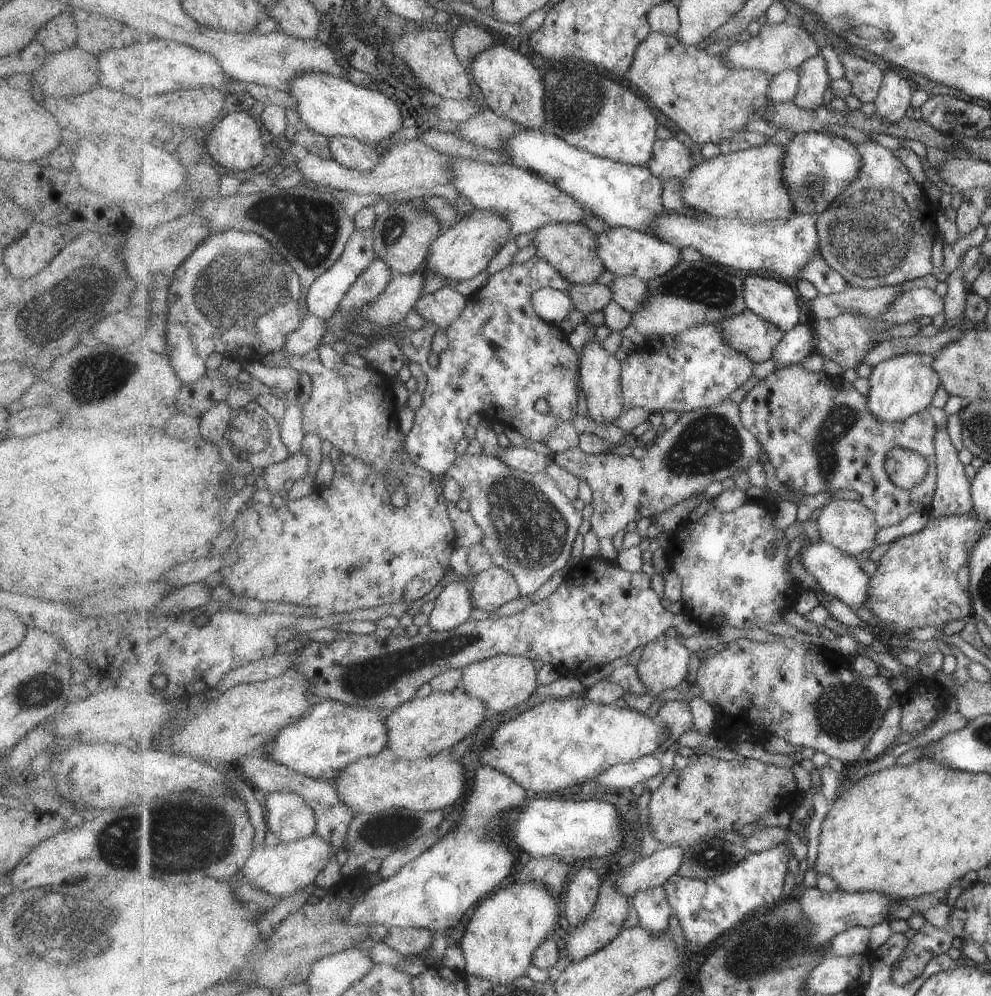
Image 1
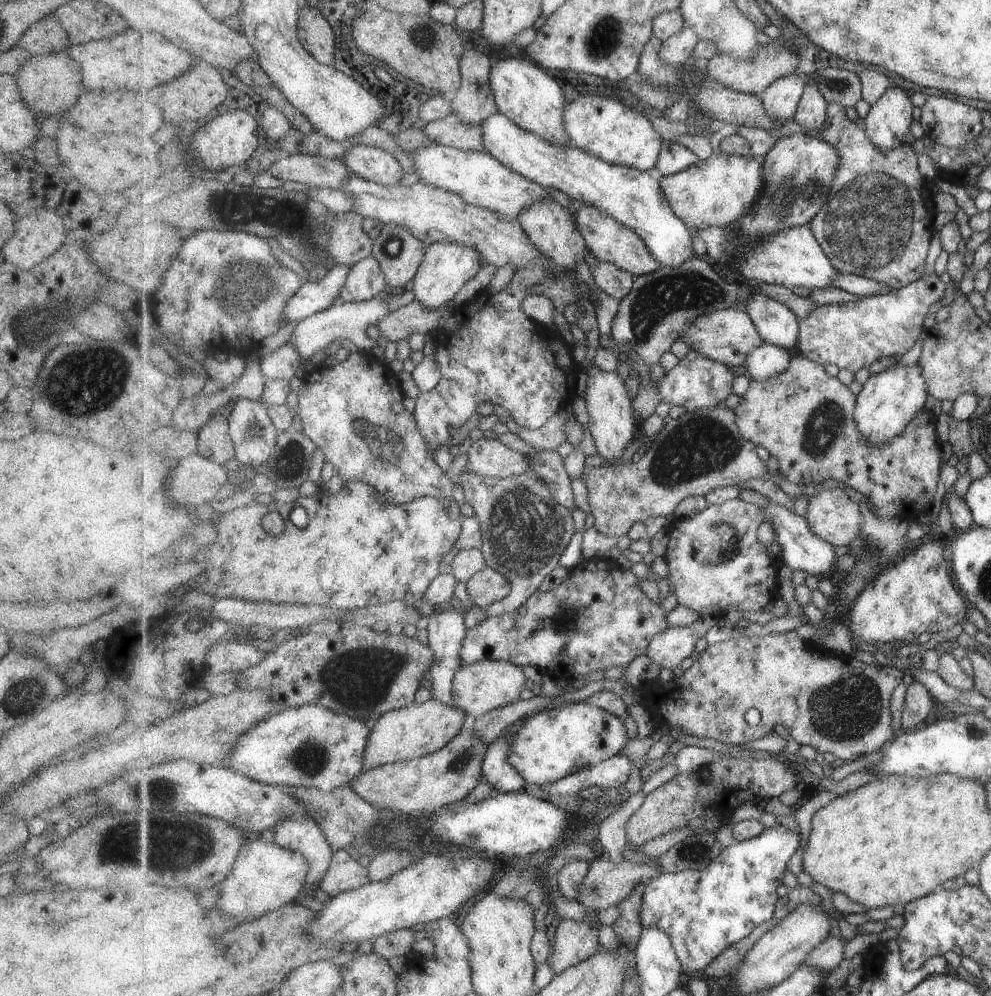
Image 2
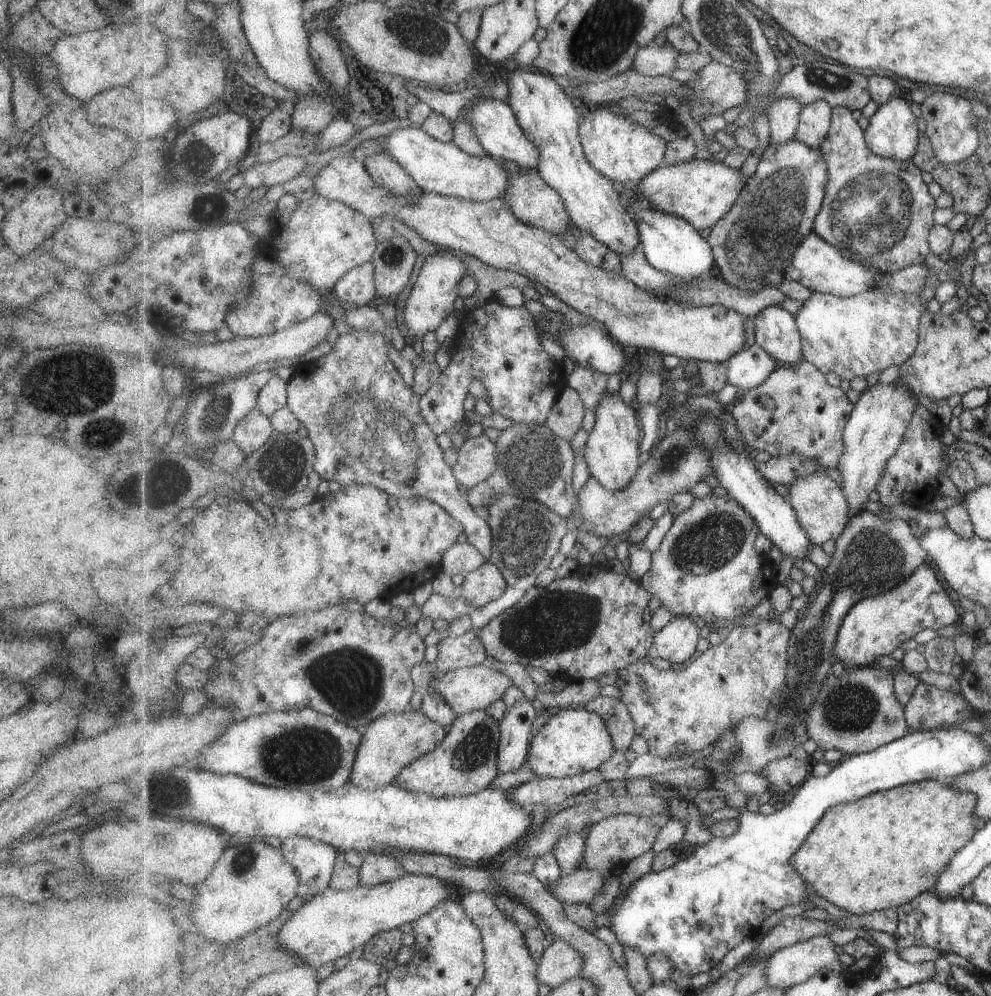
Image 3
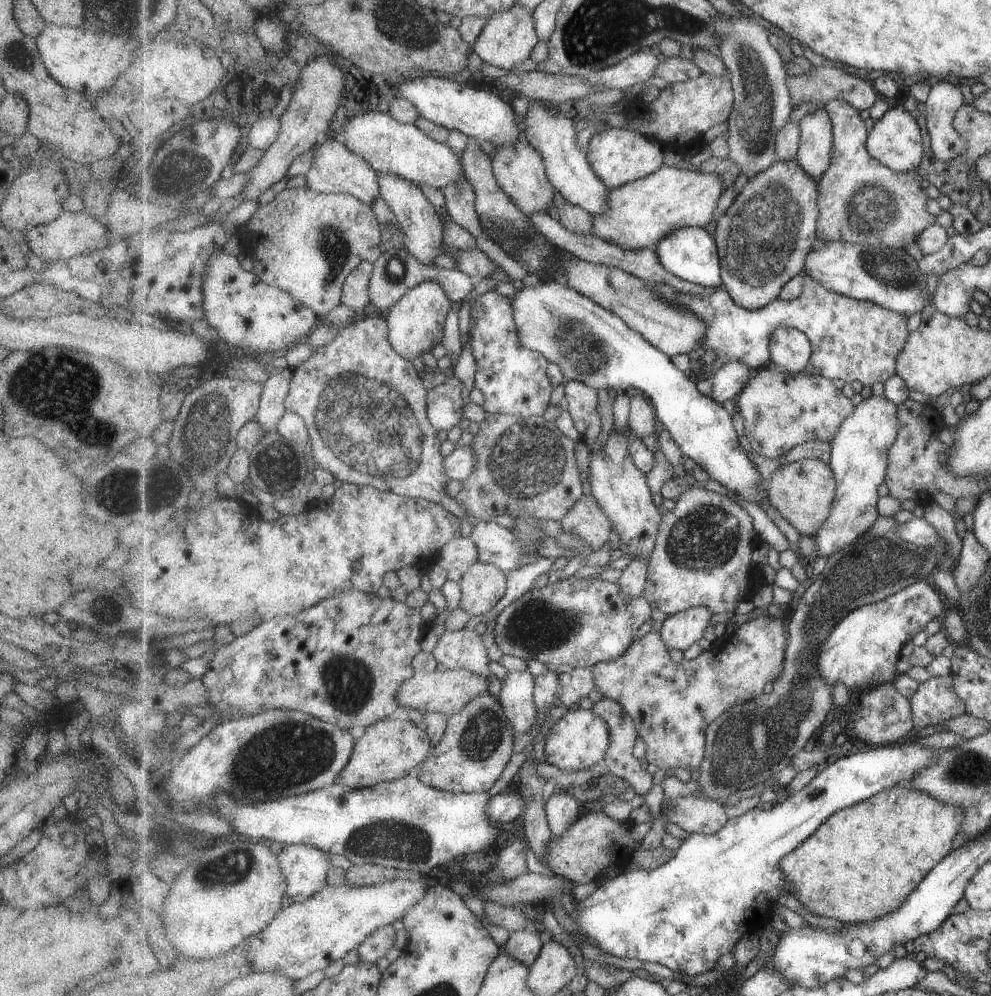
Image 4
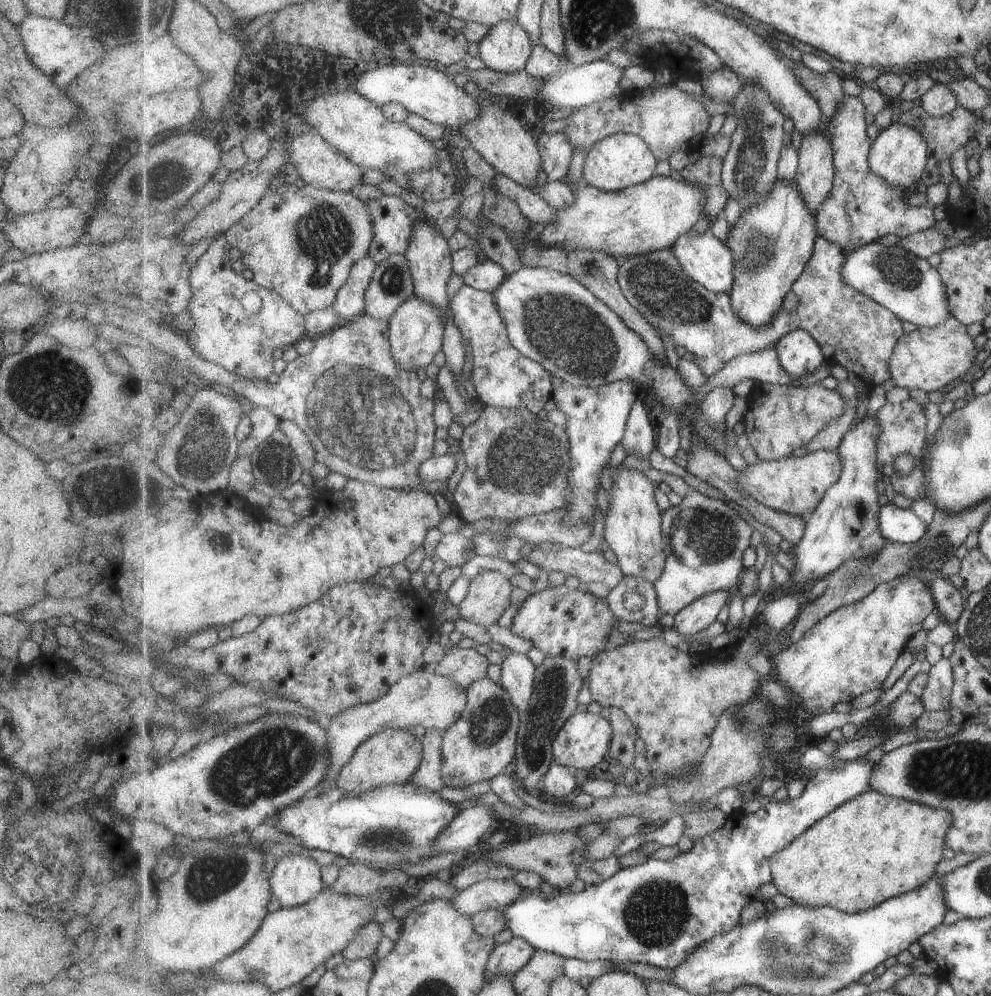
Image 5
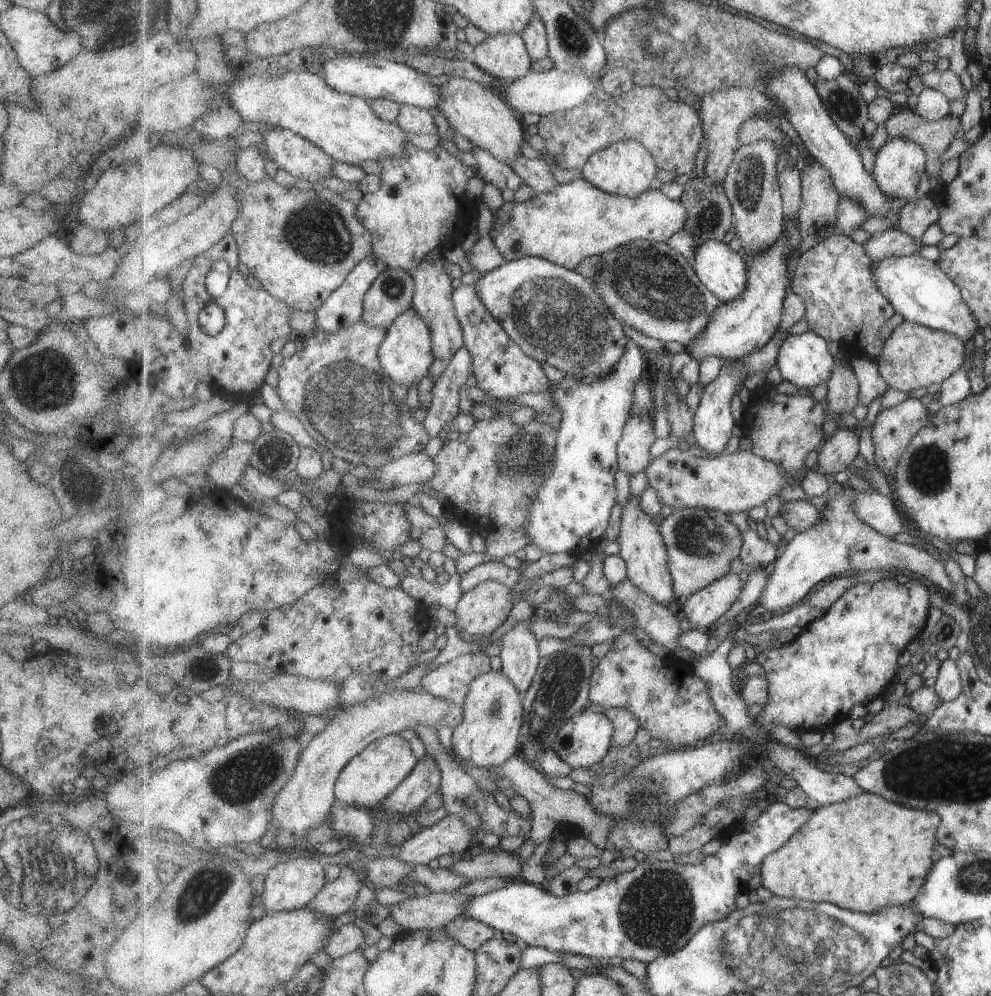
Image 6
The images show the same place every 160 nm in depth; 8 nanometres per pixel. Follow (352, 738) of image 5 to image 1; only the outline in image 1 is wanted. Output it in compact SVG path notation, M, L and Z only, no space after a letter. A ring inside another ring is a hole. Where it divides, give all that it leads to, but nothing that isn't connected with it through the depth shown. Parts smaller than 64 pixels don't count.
M495 655L482 661L474 662L463 669L462 687L470 695L482 700L493 712L505 712L525 700L537 690L539 670L530 658L523 655Z

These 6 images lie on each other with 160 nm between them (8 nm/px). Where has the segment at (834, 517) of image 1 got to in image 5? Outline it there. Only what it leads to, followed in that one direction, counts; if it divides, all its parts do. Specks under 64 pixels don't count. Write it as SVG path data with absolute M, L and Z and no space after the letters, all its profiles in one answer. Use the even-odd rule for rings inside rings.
M819 449L799 457L785 457L778 461L763 461L747 466L744 474L740 474L742 491L765 506L796 517L803 517L806 522L818 508L819 503L826 496L827 490L841 478L843 463L835 451Z

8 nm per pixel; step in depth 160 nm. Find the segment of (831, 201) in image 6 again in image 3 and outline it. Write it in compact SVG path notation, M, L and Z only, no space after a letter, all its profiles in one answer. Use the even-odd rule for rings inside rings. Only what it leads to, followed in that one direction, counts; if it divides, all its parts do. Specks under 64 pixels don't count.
M825 100L802 107L796 139L811 148L819 150L829 134L832 125L832 106Z

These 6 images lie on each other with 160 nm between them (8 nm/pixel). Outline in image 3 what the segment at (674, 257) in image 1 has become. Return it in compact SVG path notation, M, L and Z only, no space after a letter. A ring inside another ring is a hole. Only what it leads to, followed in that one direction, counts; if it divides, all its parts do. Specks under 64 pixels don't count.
M519 67L508 77L511 92L509 102L515 110L518 124L526 138L537 144L541 160L540 176L559 192L572 222L585 232L595 234L597 240L620 256L629 256L641 247L641 234L634 216L627 210L617 184L603 176L591 165L581 139L580 114L577 97L553 80L551 75L537 72L533 67Z

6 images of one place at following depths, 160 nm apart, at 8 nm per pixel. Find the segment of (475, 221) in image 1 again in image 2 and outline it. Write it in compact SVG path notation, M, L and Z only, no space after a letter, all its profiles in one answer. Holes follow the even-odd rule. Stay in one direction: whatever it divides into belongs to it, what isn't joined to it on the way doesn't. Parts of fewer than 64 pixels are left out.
M437 241L426 247L426 254L411 286L416 292L417 301L421 301L426 309L437 310L449 301L469 282L477 276L483 262L482 254L475 248L463 243Z

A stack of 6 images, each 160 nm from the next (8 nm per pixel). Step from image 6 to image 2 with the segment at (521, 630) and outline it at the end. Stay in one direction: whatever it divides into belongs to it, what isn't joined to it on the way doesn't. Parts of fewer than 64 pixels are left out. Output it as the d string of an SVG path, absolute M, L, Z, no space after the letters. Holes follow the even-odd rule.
M493 741L482 766L484 777L495 793L517 793L528 787L523 775L508 761L509 749L509 741Z

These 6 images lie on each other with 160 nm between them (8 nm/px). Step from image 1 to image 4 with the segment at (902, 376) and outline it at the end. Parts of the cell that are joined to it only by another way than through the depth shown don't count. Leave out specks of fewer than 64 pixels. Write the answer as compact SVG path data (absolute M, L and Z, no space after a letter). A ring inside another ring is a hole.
M871 395L861 401L854 413L846 418L832 442L830 465L836 474L838 490L830 518L813 537L818 546L818 556L829 558L875 524L879 516L879 486L886 482L890 450L898 440L899 429L903 426L898 410L898 405L891 402L891 399Z

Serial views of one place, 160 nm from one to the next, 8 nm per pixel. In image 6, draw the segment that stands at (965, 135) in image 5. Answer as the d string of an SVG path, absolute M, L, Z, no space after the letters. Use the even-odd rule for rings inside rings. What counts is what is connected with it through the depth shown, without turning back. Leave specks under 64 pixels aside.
M903 110L893 114L885 123L890 138L906 138L923 145L927 164L925 172L930 178L941 178L943 150L949 146L955 132L959 130L959 120L950 114L936 121L921 116L917 110Z

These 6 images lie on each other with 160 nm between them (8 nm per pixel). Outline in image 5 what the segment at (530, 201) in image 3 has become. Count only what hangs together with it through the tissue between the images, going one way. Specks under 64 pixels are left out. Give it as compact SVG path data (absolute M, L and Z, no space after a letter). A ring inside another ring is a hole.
M473 80L467 81L464 88L470 95L480 98L484 112L477 121L461 128L463 134L501 175L508 176L515 182L531 188L537 180L537 176L541 174L541 169L544 168L537 130L532 128L523 117L513 116L509 110L505 110L497 104L491 104L484 98L482 88Z

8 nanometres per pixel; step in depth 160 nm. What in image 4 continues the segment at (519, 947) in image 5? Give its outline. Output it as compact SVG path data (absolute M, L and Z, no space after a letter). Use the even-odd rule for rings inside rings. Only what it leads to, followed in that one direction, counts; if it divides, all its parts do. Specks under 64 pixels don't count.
M529 927L522 931L510 933L503 949L530 967L541 954L545 941L546 938L543 935Z

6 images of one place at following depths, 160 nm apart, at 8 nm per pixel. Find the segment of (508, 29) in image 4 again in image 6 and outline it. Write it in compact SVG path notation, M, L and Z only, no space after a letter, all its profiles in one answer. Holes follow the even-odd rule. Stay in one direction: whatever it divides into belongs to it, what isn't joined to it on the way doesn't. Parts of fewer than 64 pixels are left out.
M497 33L474 49L474 61L493 78L516 81L532 70L533 58L521 33Z

